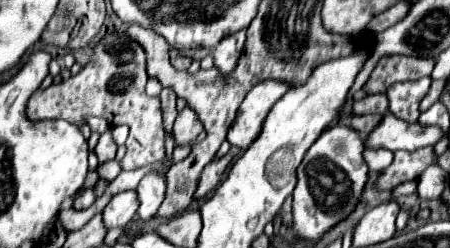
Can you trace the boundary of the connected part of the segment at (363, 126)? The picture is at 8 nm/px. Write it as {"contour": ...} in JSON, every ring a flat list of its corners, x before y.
{"contour":[[369,114,362,116,354,116,351,121,351,127,361,133,363,137,367,137,382,119,382,115,379,114]]}

